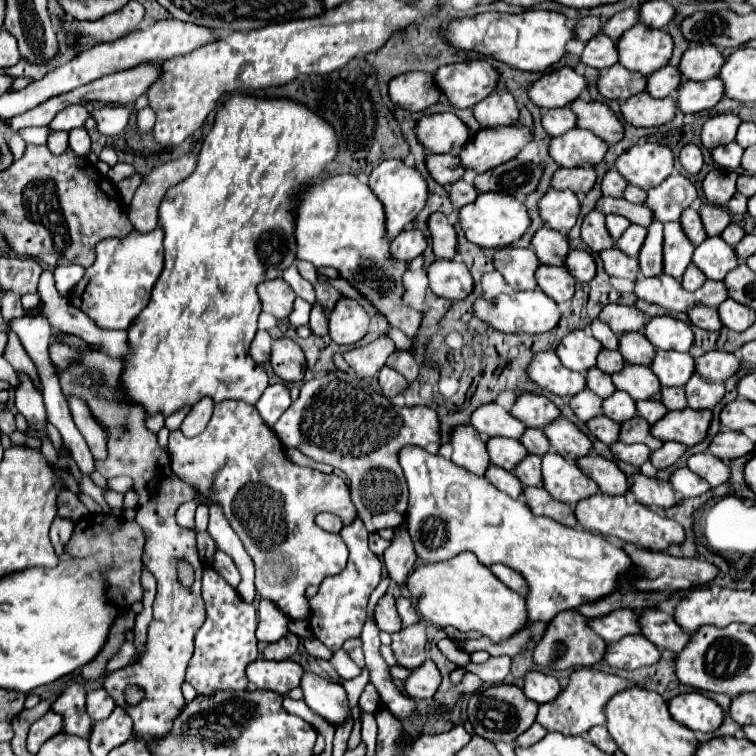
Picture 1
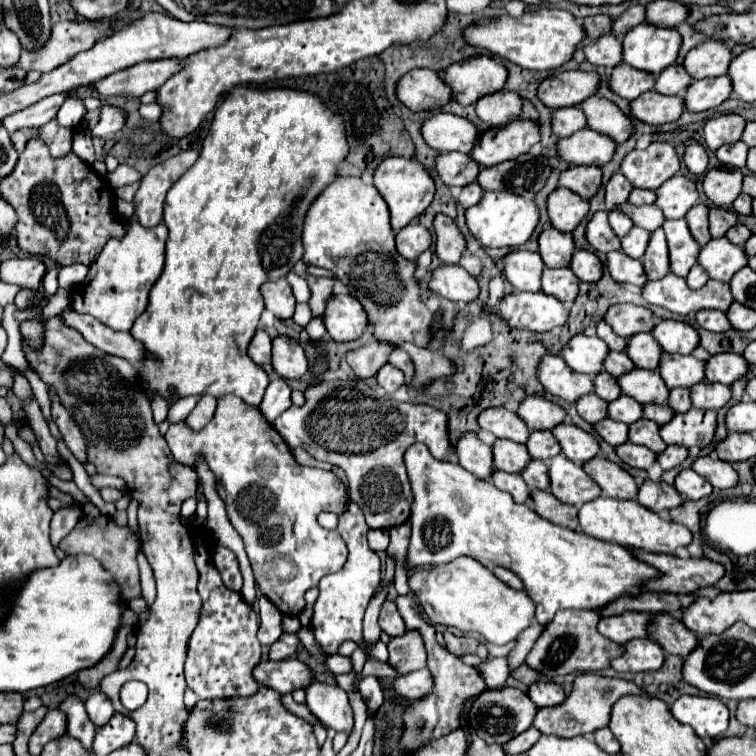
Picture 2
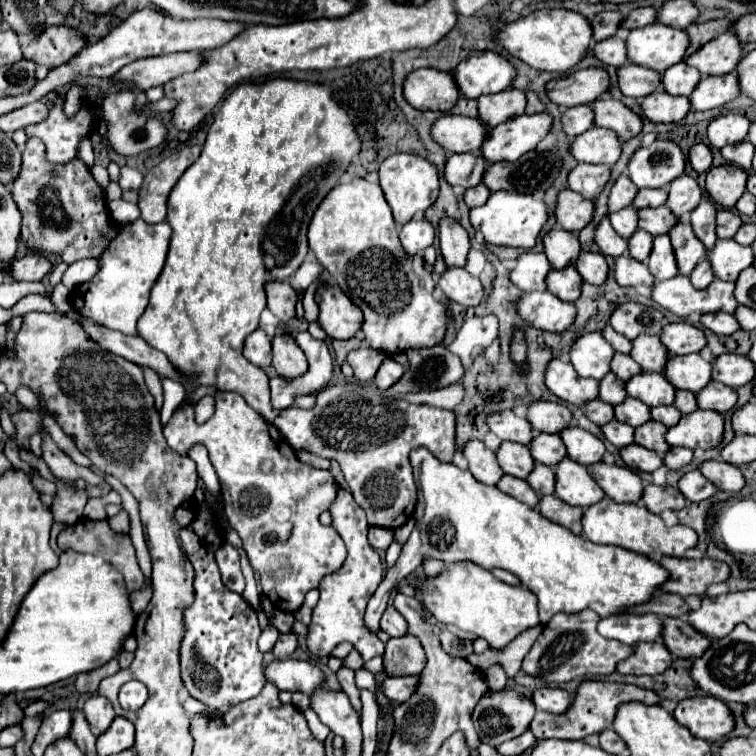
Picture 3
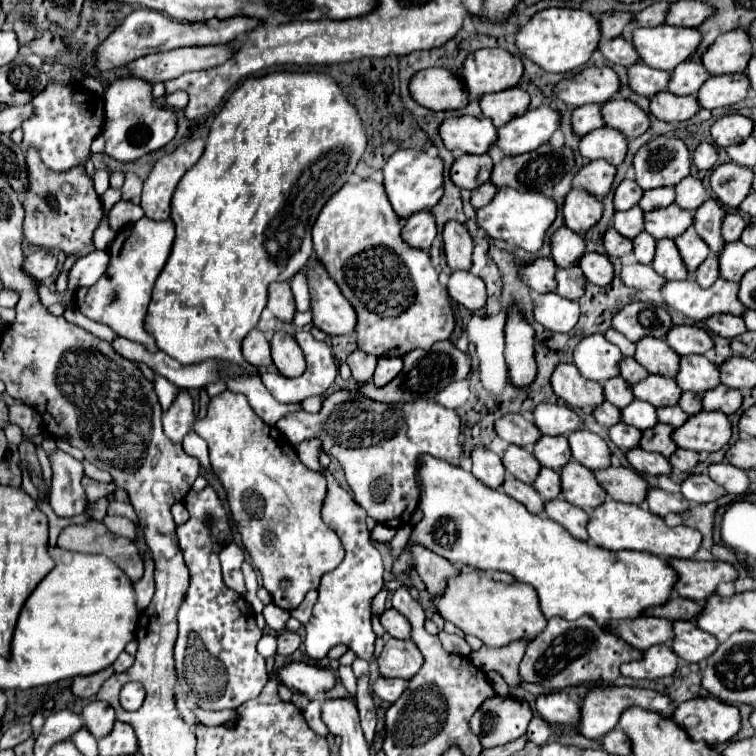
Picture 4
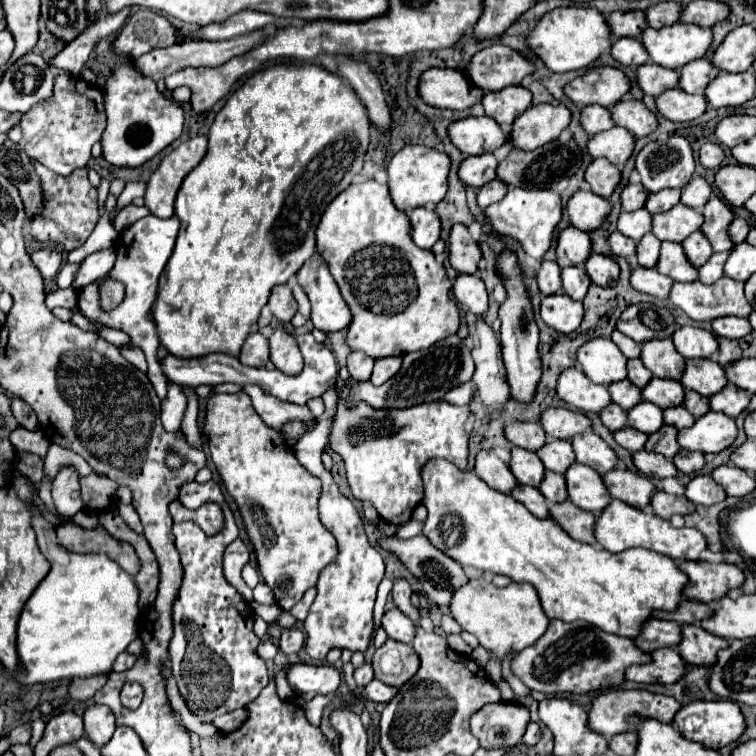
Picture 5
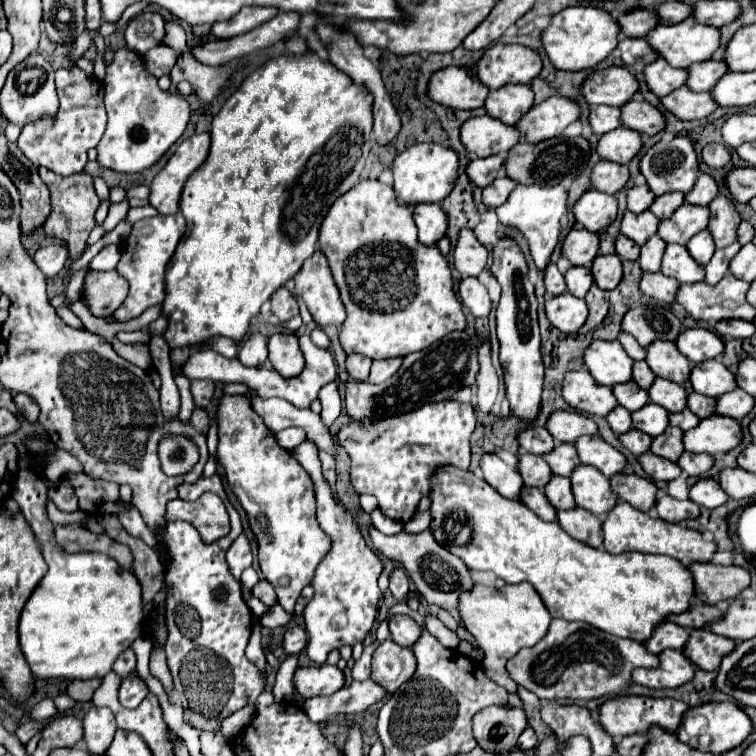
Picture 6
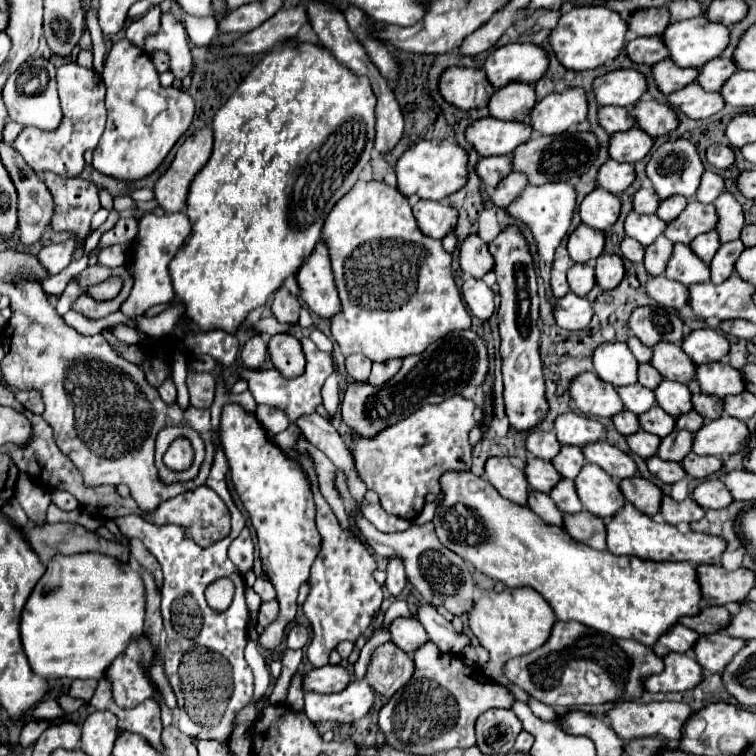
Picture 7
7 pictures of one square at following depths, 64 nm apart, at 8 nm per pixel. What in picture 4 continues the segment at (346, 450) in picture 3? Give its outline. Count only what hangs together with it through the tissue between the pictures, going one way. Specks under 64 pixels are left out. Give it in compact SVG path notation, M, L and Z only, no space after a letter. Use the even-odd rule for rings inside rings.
M338 390L324 400L324 406L318 414L300 410L280 418L276 428L288 438L292 446L312 436L320 436L324 452L338 458L340 466L344 468L354 500L368 512L368 516L390 528L400 528L406 524L406 520L410 522L412 512L418 506L418 458L422 454L430 454L460 466L462 456L460 414L432 400L376 404L374 400L354 398L348 390Z

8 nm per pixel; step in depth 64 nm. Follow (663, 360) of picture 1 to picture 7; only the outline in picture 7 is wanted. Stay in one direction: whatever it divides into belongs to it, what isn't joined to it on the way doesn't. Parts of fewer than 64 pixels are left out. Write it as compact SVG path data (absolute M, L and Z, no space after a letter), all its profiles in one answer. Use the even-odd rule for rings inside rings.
M724 362L698 366L698 382L706 394L714 394L720 398L734 396L746 390L744 374Z

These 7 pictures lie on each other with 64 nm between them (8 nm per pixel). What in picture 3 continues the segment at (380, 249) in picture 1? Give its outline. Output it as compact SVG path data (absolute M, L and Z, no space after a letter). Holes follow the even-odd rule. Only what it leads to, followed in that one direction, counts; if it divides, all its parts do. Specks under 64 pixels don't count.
M364 178L352 182L340 182L320 204L320 208L312 216L312 224L308 228L308 244L316 254L318 262L332 274L344 294L362 310L364 314L364 340L372 350L384 352L386 356L394 356L406 352L408 348L432 348L444 340L448 328L448 306L434 298L434 276L424 266L424 258L414 254L408 256L398 240L396 222L392 210L384 198L380 184L372 184Z

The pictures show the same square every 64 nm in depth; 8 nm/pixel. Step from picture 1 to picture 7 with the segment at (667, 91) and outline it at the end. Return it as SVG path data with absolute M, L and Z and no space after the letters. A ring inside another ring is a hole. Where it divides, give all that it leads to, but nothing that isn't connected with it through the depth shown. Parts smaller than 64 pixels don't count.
M720 58L718 60L710 60L704 68L700 68L700 76L696 82L700 82L700 86L708 92L718 92L726 80L734 74L736 66L732 64L732 58Z

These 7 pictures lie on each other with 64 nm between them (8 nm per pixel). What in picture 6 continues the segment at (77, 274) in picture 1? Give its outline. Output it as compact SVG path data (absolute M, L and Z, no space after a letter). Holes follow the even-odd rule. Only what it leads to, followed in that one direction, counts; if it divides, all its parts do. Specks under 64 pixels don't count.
M106 246L100 254L90 262L92 270L114 270L120 262L120 246Z

